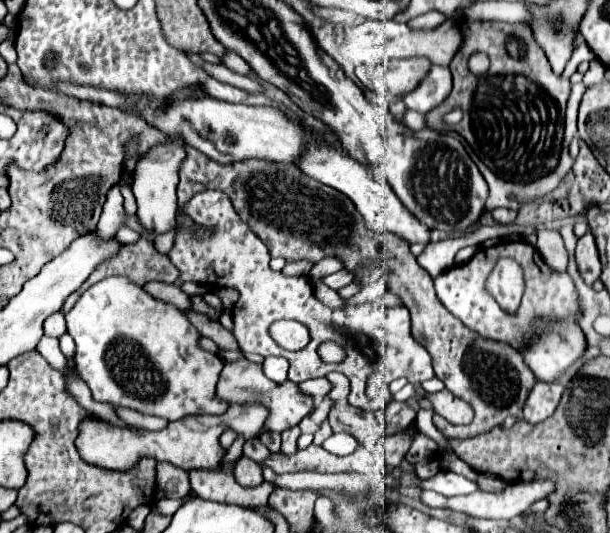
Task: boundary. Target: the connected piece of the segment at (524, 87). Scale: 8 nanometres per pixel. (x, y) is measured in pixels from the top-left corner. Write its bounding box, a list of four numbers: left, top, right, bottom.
[425,22,571,182]

